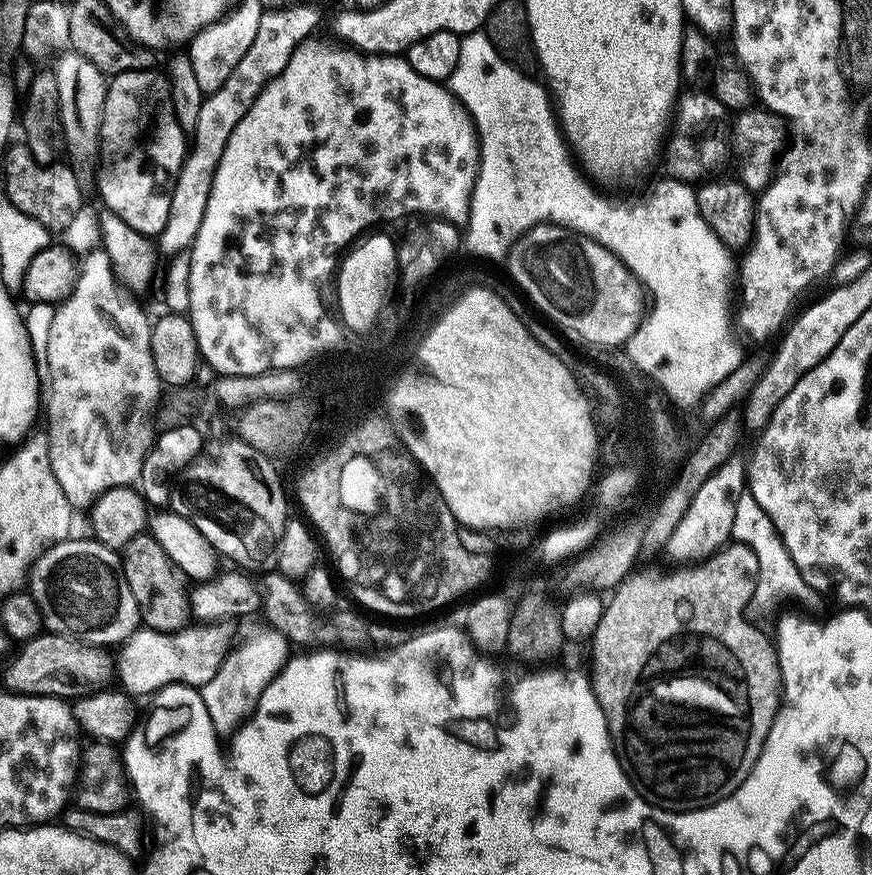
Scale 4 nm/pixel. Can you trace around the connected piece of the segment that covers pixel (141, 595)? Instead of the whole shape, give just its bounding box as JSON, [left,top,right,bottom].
[122,534,190,632]

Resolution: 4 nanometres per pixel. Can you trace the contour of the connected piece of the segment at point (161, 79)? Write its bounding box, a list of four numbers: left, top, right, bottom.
[98,70,186,238]

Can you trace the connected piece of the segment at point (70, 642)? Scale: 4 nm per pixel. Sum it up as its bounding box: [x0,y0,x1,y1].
[3,634,114,698]

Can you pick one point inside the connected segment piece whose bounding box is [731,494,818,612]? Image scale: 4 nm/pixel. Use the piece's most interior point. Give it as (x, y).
(778, 580)

